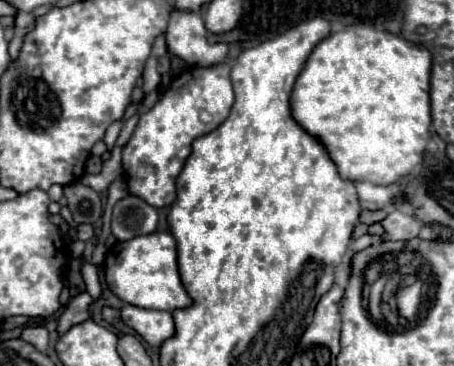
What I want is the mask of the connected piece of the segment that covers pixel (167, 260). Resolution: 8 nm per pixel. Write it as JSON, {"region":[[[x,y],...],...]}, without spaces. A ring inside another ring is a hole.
{"region":[[[153,232],[115,244],[105,258],[105,282],[123,302],[139,308],[181,310],[193,304],[177,270],[177,244],[171,232]]]}

